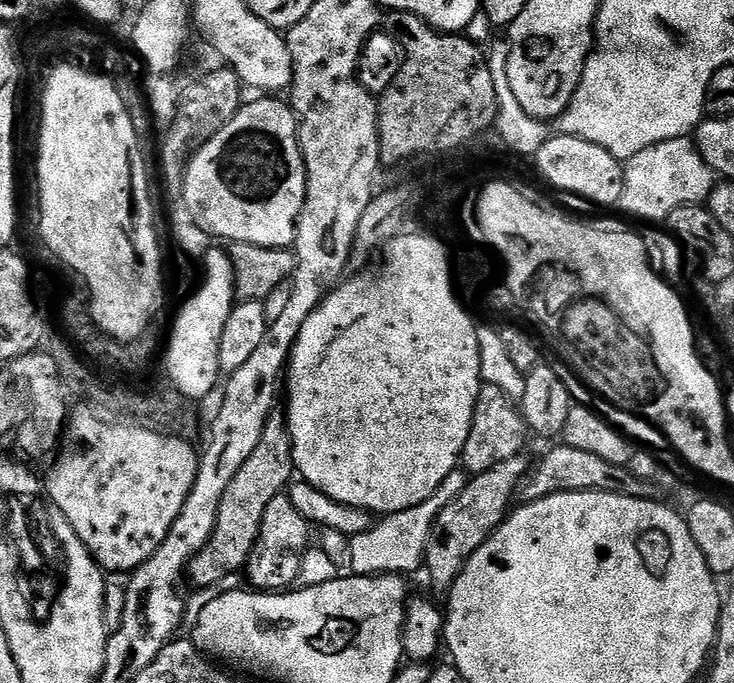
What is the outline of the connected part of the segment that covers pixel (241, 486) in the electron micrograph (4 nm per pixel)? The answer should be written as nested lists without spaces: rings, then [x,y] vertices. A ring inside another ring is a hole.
[[[274,414],[266,422],[266,430],[262,430],[262,438],[258,446],[254,446],[254,454],[246,458],[242,470],[238,470],[230,486],[226,486],[226,494],[222,494],[222,502],[218,506],[216,525],[206,546],[188,563],[186,576],[192,579],[194,587],[212,588],[243,569],[260,533],[266,506],[270,506],[270,502],[287,489],[293,476],[292,435],[288,433],[287,419]]]

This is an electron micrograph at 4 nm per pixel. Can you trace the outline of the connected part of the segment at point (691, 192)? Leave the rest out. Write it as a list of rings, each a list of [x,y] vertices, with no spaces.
[[[686,136],[655,143],[640,150],[623,165],[623,190],[619,205],[646,220],[665,221],[669,212],[682,205],[705,203],[716,185],[715,173],[701,158],[695,143]]]

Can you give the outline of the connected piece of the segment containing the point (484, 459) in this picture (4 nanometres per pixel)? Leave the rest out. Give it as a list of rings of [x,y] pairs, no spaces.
[[[481,383],[480,393],[474,406],[470,434],[466,438],[466,446],[462,446],[460,451],[463,471],[468,474],[485,472],[490,470],[490,466],[498,466],[498,462],[506,462],[506,458],[521,455],[525,451],[524,443],[528,439],[530,439],[528,425],[525,424],[513,397],[498,390],[498,386]]]

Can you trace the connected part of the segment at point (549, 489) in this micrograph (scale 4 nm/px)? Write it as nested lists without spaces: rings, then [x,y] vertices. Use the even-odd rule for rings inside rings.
[[[563,442],[557,443],[557,448],[552,448],[537,464],[533,463],[524,477],[518,482],[514,497],[517,505],[538,502],[547,496],[562,494],[563,492],[609,492],[610,494],[622,494],[623,496],[643,496],[649,495],[649,485],[645,481],[634,478],[634,474],[628,472],[627,467],[622,464],[611,464],[598,458],[594,454],[589,454],[587,450],[574,450],[574,446]]]

